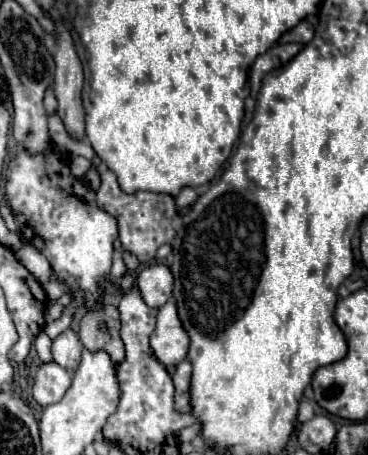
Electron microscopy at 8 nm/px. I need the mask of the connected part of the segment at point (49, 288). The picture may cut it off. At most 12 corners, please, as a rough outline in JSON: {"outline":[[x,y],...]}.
{"outline":[[53,278],[43,288],[49,298],[59,298],[69,292],[59,280]]}

